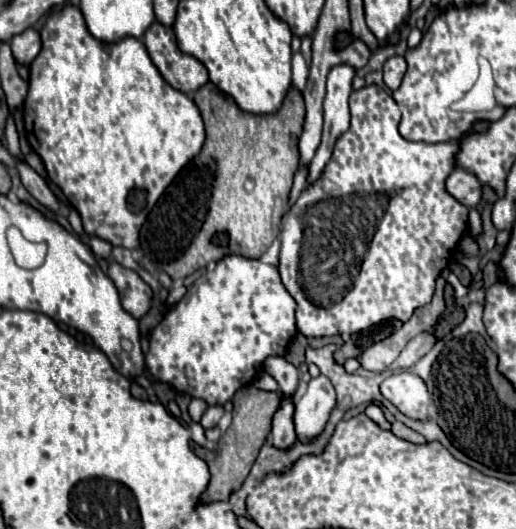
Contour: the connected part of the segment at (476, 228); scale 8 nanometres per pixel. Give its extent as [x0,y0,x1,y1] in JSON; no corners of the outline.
[468,208,483,239]

